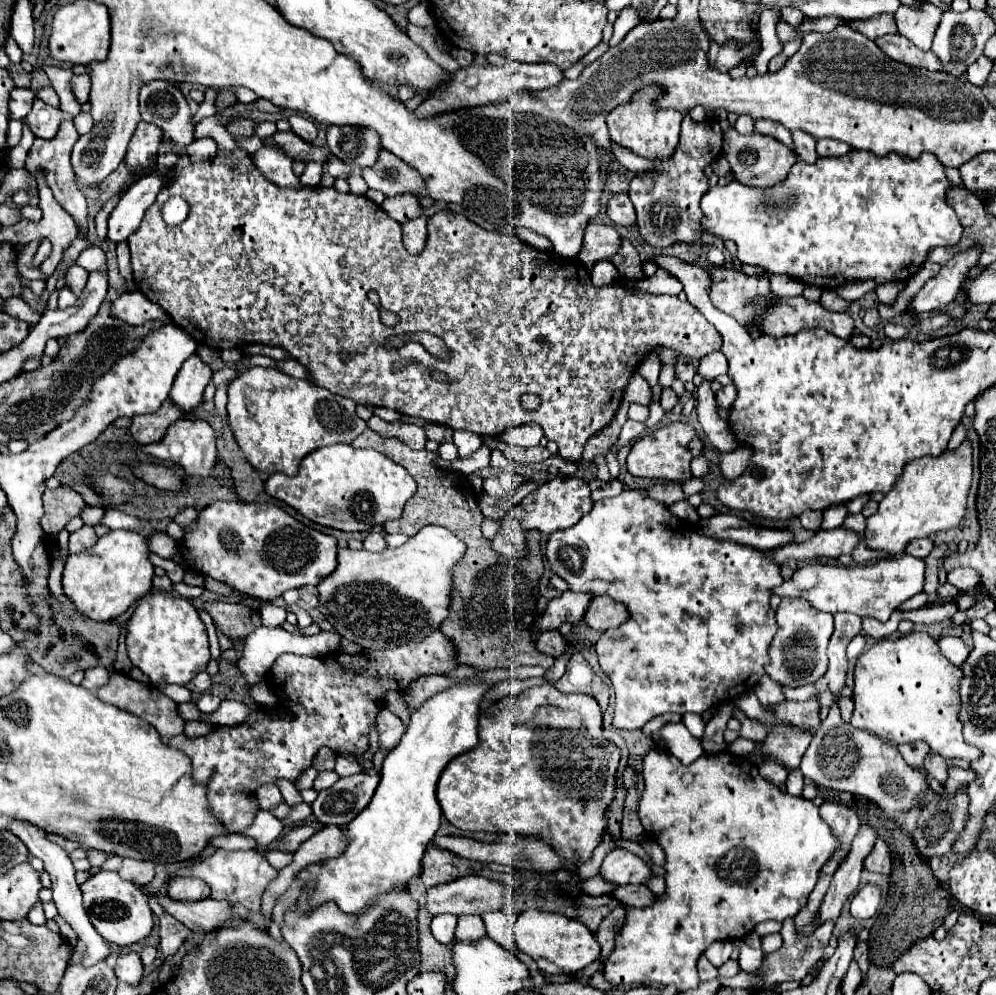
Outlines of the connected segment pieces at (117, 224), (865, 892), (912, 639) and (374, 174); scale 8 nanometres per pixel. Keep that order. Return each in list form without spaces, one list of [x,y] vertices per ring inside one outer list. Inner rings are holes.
[[[150,174],[144,178],[138,178],[130,184],[130,188],[124,192],[116,208],[112,210],[108,218],[108,240],[112,242],[124,242],[138,226],[146,212],[156,202],[156,194],[160,192],[162,174]]]
[[[869,883],[858,890],[850,904],[850,912],[855,918],[870,918],[874,916],[880,904],[880,888]]]
[[[910,632],[908,636],[902,636],[902,638],[898,638],[896,642],[892,642],[892,640],[880,640],[880,642],[876,642],[870,650],[866,650],[860,658],[858,658],[855,669],[854,669],[854,689],[853,689],[853,697],[855,699],[855,708],[854,714],[852,714],[852,726],[854,728],[862,728],[862,730],[868,730],[868,732],[872,732],[872,734],[876,734],[878,738],[884,738],[884,740],[888,740],[888,742],[892,742],[892,744],[904,744],[904,742],[916,742],[916,740],[924,740],[926,744],[930,744],[930,748],[934,750],[934,752],[938,752],[938,754],[942,754],[942,756],[946,756],[946,758],[964,758],[964,760],[976,760],[978,756],[980,756],[980,750],[978,748],[974,748],[974,746],[970,746],[970,744],[966,744],[964,740],[962,740],[962,722],[958,720],[958,710],[960,710],[960,694],[958,694],[958,682],[960,682],[960,674],[962,674],[962,670],[960,668],[956,668],[956,666],[952,666],[942,654],[940,654],[940,648],[938,648],[938,644],[930,638],[930,634],[928,632]]]
[[[380,150],[376,164],[362,168],[360,174],[366,180],[368,188],[380,190],[386,198],[414,194],[420,204],[424,204],[424,208],[430,208],[434,204],[434,200],[426,192],[426,184],[420,172],[416,172],[412,166],[408,166],[388,150]]]

